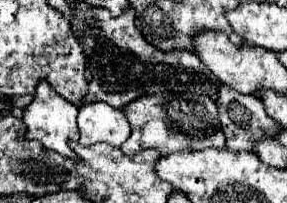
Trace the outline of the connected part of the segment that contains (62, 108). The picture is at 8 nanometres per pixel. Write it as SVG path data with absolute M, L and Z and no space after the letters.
M41 80L41 84L37 84L33 102L23 110L23 122L27 124L27 138L39 140L45 150L55 150L67 158L77 158L75 152L67 146L67 140L79 138L75 118L77 118L77 106L65 100L61 94L57 94L55 88L47 84L47 80Z

